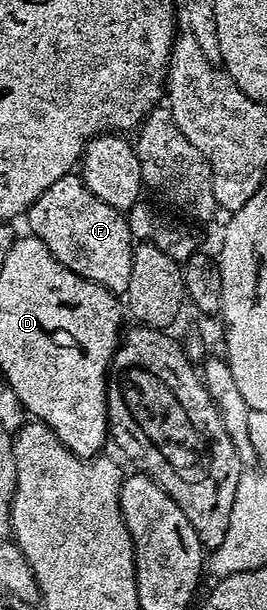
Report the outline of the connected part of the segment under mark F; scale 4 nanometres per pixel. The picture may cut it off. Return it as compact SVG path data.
M78 173L66 174L57 180L57 184L49 184L49 188L45 188L45 192L41 192L37 201L27 209L25 221L31 229L28 231L41 239L45 248L49 248L49 252L53 252L55 259L65 264L65 268L77 272L77 276L85 280L93 280L93 284L101 284L116 296L126 295L129 275L133 273L133 252L137 245L136 239L131 237L126 213L105 204L105 200L97 200Z

